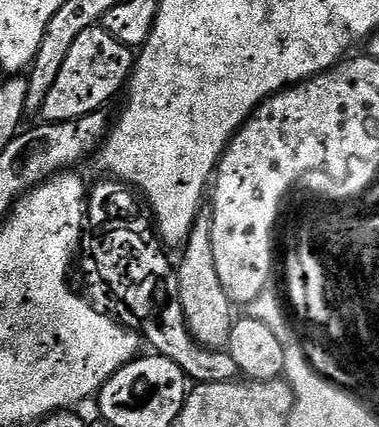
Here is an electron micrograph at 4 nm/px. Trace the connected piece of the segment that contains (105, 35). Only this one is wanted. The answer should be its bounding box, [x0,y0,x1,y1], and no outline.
[39,26,134,122]

